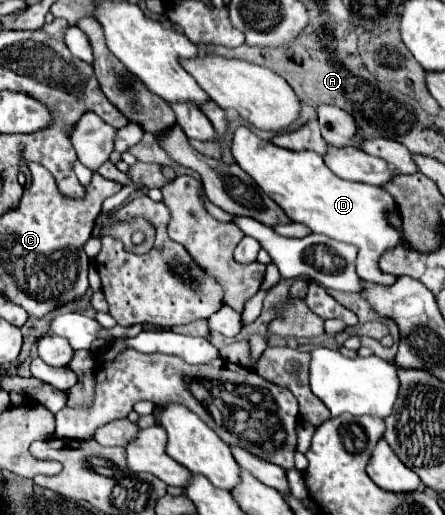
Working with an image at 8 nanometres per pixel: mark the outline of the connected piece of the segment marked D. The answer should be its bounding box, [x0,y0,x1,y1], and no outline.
[231,125,401,285]

